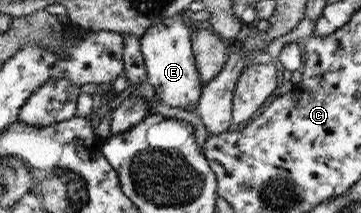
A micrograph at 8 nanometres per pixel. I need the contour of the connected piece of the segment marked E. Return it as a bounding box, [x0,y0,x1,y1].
[138,16,203,112]

